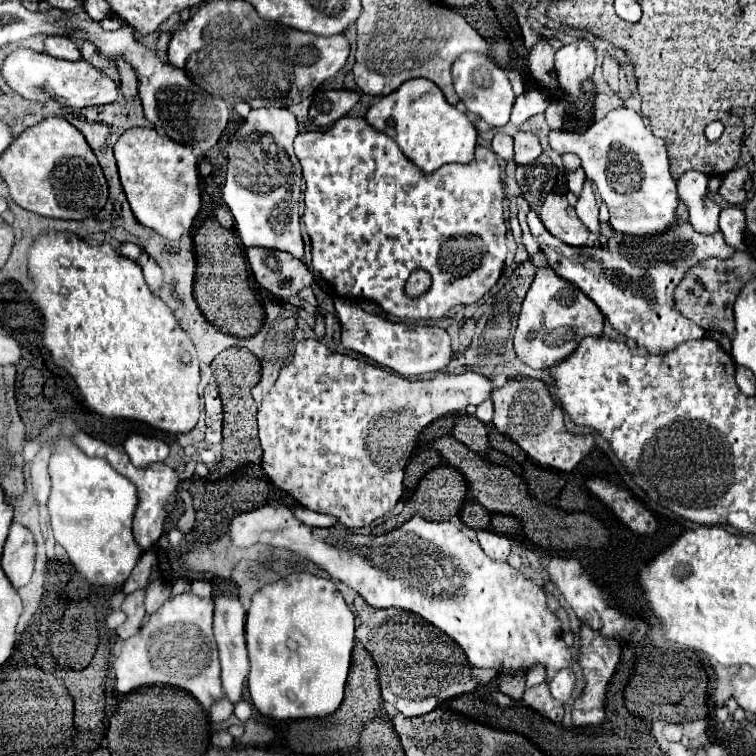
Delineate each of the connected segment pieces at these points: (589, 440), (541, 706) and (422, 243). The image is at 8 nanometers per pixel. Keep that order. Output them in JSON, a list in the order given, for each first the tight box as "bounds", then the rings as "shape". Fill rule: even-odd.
[{"bounds":[492,376,594,470],"shape":[[[514,376],[502,388],[492,390],[494,426],[512,438],[532,460],[556,470],[572,470],[594,446],[592,434],[572,434],[562,422],[562,410],[544,380],[532,376]]]},{"bounds":[522,682,564,722],"shape":[[[546,682],[538,684],[538,686],[532,686],[524,692],[524,698],[522,698],[530,708],[538,710],[540,714],[544,714],[546,718],[550,718],[552,722],[560,722],[562,720],[562,714],[564,714],[564,708],[562,704],[550,694],[550,688]]]},{"bounds":[294,116,506,323],"shape":[[[344,116],[344,118],[336,120],[330,128],[298,134],[296,140],[294,140],[294,150],[296,150],[296,156],[302,164],[302,178],[306,182],[304,224],[306,224],[306,232],[310,236],[310,242],[312,242],[312,268],[314,268],[314,272],[320,274],[320,278],[332,288],[332,292],[336,296],[356,300],[356,302],[364,302],[364,300],[374,302],[382,310],[386,310],[390,316],[398,316],[403,321],[417,323],[421,320],[432,321],[444,318],[448,314],[448,310],[458,306],[458,304],[474,304],[500,278],[502,266],[506,262],[506,224],[504,224],[504,210],[502,210],[504,186],[502,186],[502,180],[500,180],[502,172],[500,172],[500,166],[498,166],[498,158],[490,148],[478,146],[476,148],[476,158],[470,164],[446,164],[446,166],[438,168],[432,174],[424,174],[414,164],[410,164],[410,160],[404,160],[398,144],[392,138],[388,138],[386,134],[374,132],[368,124],[364,124],[364,118]],[[416,268],[422,268],[422,270],[430,272],[432,286],[424,296],[412,299],[406,296],[404,284],[406,284],[410,272],[416,270]]]}]

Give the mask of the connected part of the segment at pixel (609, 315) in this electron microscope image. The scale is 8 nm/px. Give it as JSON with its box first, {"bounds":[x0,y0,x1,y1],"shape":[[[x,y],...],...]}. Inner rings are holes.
{"bounds":[528,212,736,354],"shape":[[[536,212],[528,214],[528,226],[536,242],[540,244],[550,268],[564,280],[578,286],[604,314],[616,332],[626,338],[636,340],[636,344],[650,354],[666,354],[676,350],[682,342],[702,338],[704,328],[680,316],[674,306],[674,290],[690,268],[702,264],[706,258],[714,256],[728,260],[736,250],[726,244],[722,232],[714,236],[704,236],[690,228],[688,220],[678,218],[664,236],[656,240],[636,240],[634,236],[620,236],[612,232],[606,246],[580,246],[572,248],[556,240],[542,224]]]}

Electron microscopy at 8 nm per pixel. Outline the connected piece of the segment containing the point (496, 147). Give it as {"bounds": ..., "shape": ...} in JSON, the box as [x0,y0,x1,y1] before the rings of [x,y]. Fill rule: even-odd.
{"bounds":[492,132,514,162],"shape":[[[496,132],[494,140],[492,140],[492,150],[504,160],[510,162],[514,156],[514,148],[512,148],[512,136],[504,134],[504,132]]]}

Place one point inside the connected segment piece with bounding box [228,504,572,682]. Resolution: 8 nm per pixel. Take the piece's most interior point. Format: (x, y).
(434, 569)

